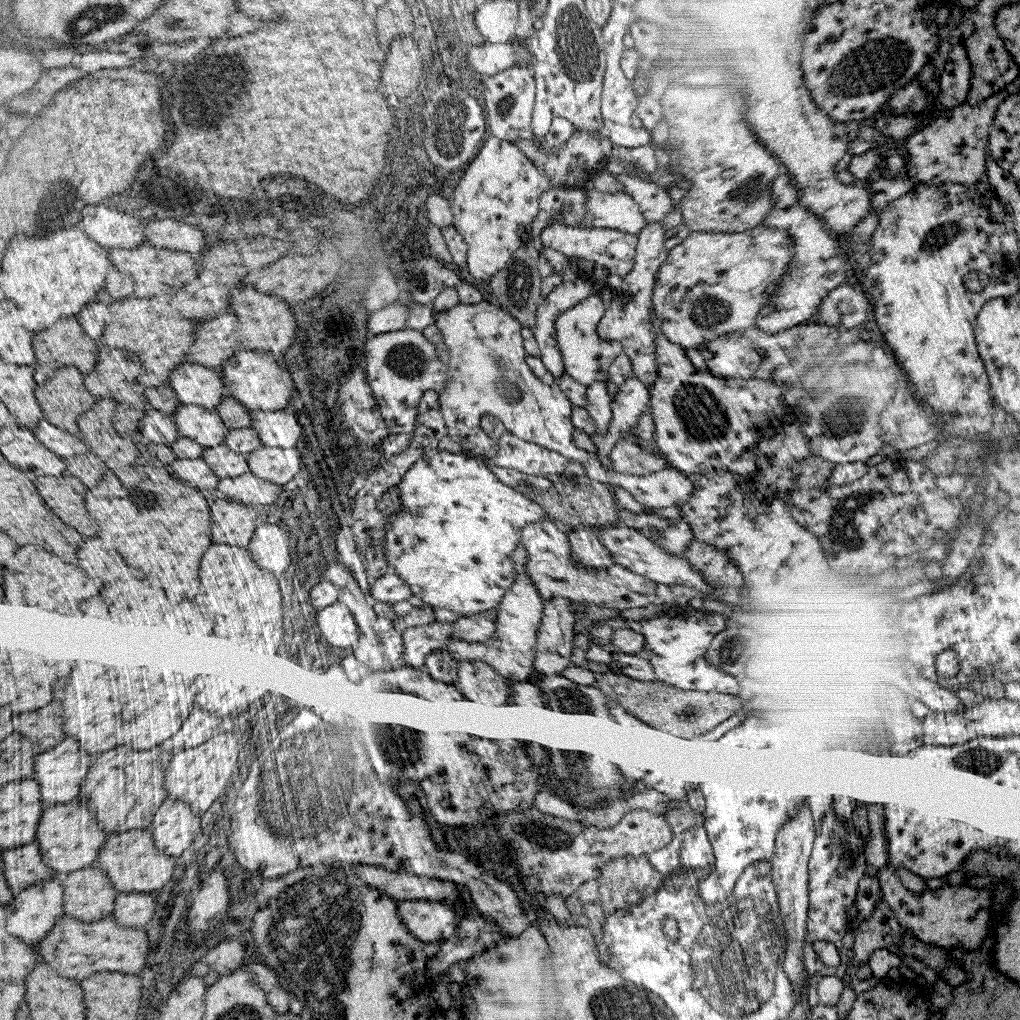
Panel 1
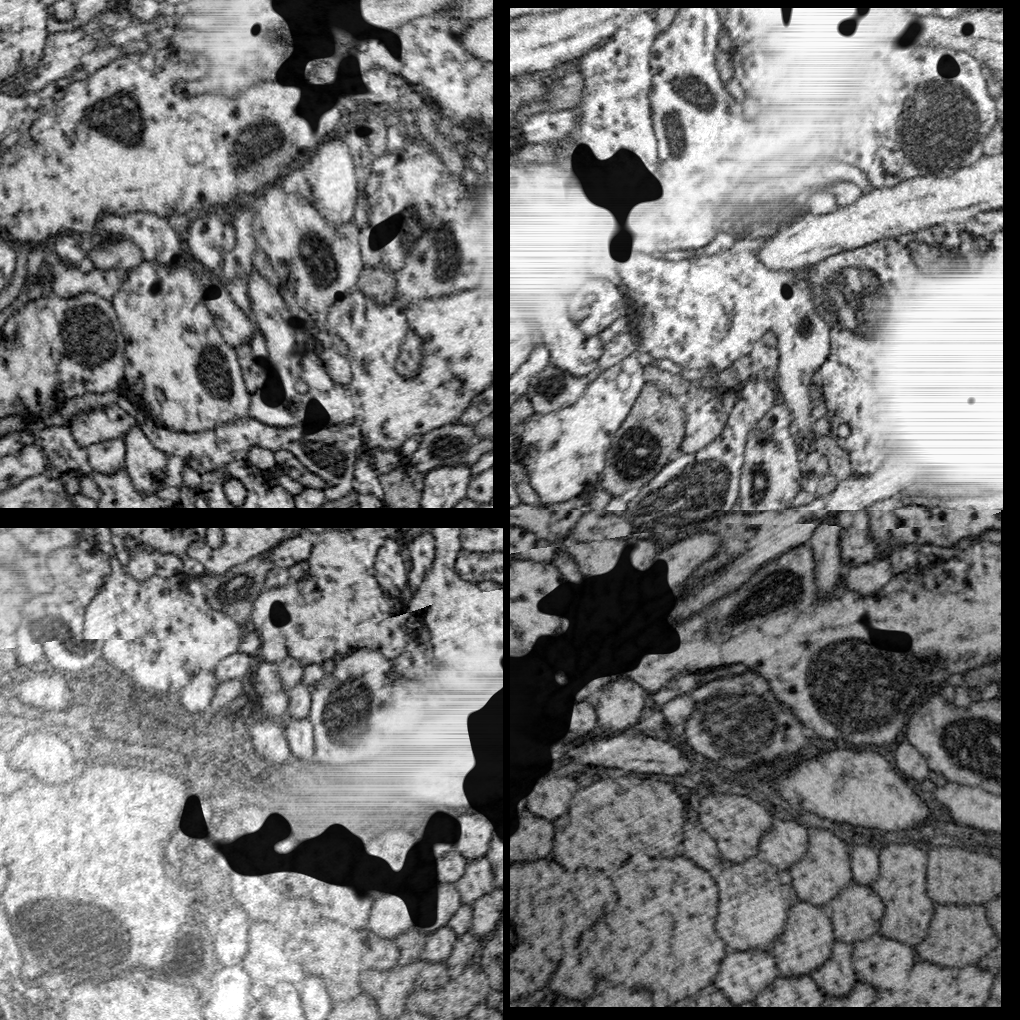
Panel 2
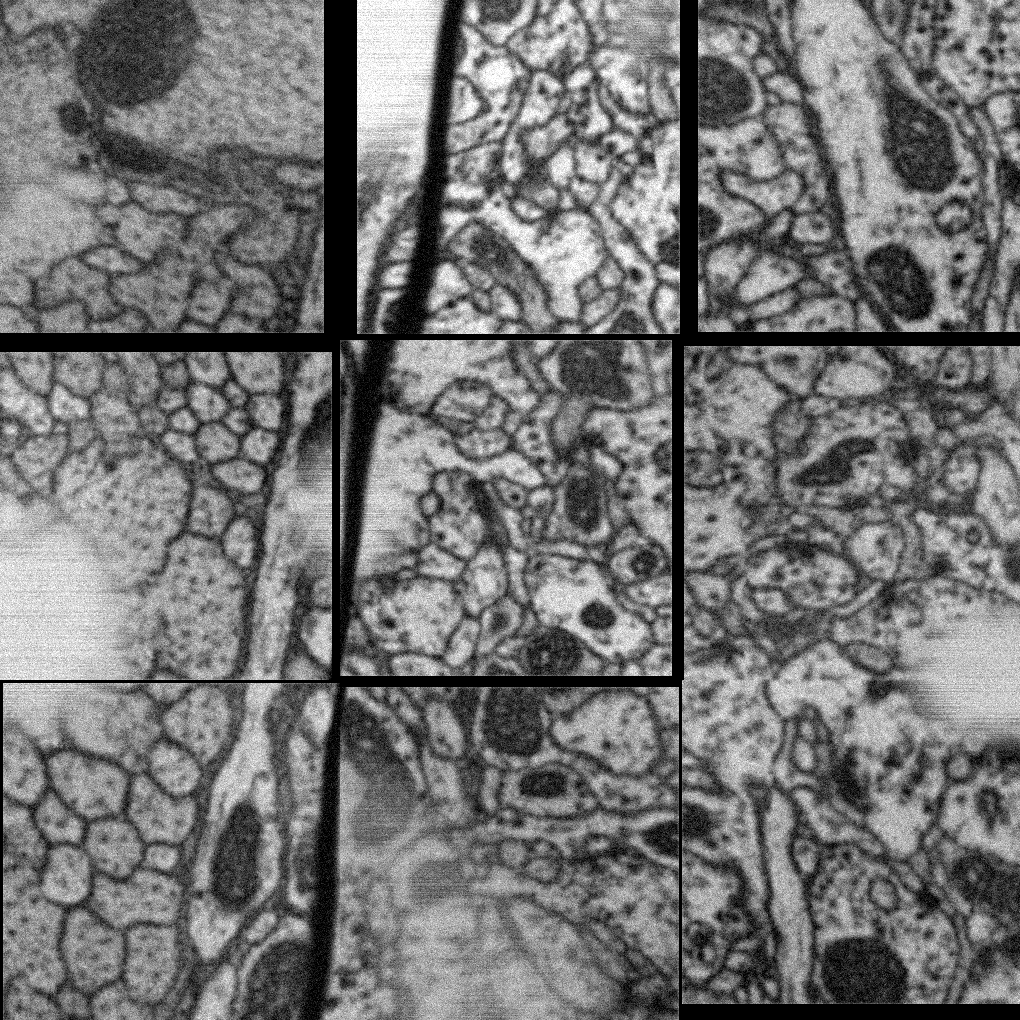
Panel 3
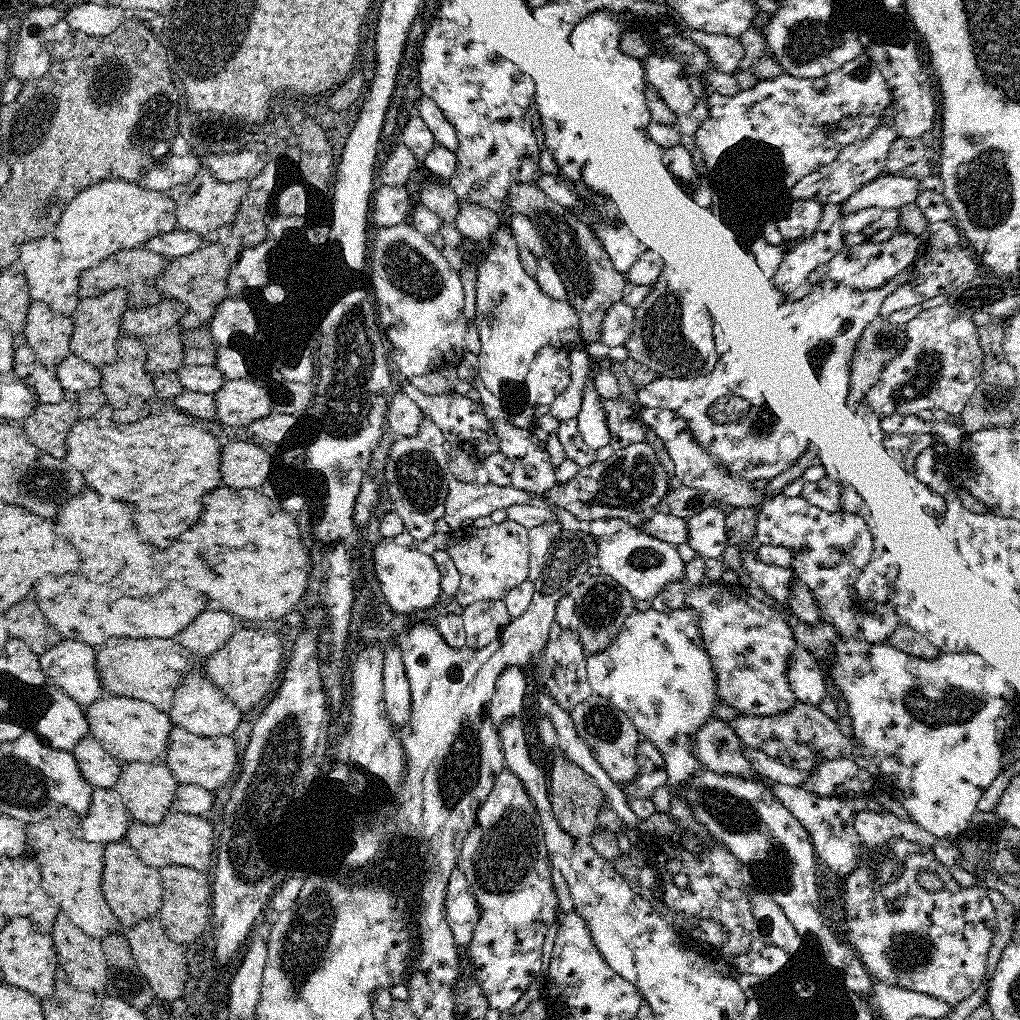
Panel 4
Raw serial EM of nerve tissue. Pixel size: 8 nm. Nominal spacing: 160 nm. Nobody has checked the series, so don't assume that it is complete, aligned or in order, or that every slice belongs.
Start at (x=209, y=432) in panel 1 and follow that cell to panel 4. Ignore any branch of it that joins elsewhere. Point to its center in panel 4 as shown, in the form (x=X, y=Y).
(x=235, y=363)

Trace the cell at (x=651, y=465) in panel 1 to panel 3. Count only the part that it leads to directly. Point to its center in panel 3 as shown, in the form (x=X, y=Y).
(x=533, y=438)

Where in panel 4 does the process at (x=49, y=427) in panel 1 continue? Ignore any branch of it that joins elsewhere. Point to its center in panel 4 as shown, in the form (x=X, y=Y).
(x=75, y=376)

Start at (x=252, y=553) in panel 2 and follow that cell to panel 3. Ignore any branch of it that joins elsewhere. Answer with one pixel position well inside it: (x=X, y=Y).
(x=451, y=191)

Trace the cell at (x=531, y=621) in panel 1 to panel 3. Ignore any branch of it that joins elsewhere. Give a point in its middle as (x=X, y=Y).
(x=403, y=616)

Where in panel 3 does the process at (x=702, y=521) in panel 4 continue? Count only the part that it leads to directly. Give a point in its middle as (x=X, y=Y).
(x=701, y=525)

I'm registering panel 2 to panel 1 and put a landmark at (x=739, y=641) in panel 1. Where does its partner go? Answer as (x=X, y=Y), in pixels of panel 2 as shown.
(x=560, y=384)

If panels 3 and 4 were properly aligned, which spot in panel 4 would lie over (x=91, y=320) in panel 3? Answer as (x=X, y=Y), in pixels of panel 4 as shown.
(x=114, y=308)

